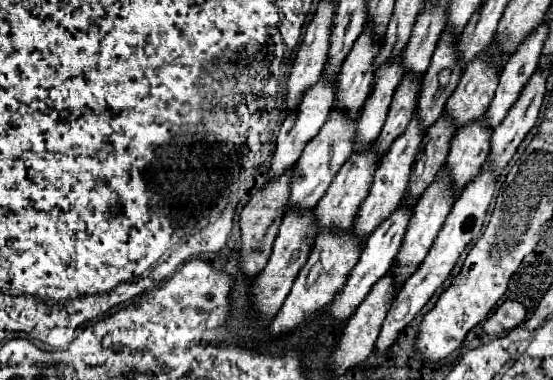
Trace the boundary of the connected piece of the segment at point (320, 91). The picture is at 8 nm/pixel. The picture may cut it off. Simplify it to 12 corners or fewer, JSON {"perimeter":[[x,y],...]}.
{"perimeter":[[314,85],[284,119],[268,181],[296,165],[326,123],[334,85]]}

